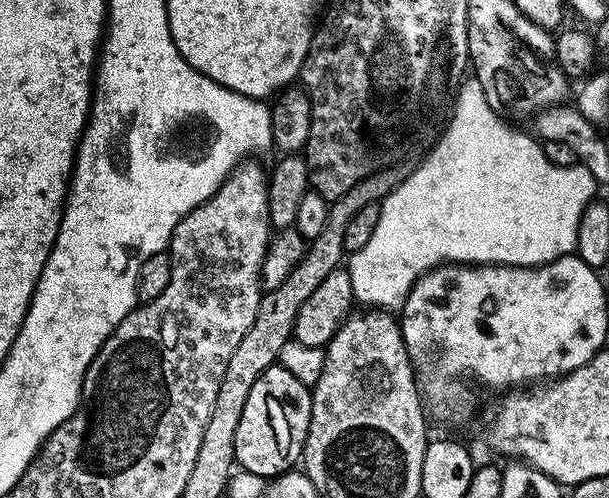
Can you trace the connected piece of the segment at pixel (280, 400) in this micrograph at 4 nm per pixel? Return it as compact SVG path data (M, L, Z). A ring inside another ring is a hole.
M279 363L267 367L255 379L255 387L251 387L251 395L247 395L247 404L243 406L243 419L239 419L239 428L235 430L236 464L246 473L266 479L290 472L305 452L312 402L310 386L299 383L291 371Z

